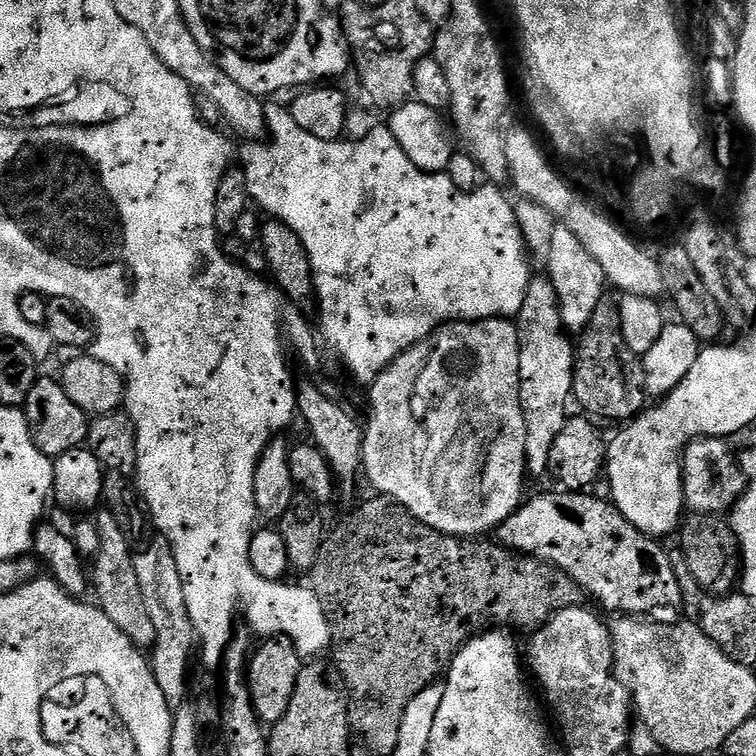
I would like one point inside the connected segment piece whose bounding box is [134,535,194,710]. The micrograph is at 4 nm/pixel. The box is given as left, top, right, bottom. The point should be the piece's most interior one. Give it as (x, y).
(162, 586)

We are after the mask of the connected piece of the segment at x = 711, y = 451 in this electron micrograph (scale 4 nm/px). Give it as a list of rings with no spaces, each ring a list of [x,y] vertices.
[[[705,436],[693,440],[682,453],[684,469],[684,502],[687,511],[701,516],[714,516],[727,513],[736,507],[748,480],[740,465],[740,457],[727,439],[718,436]]]

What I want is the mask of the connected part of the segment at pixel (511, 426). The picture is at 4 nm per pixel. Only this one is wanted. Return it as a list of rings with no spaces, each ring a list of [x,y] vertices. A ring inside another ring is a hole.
[[[503,316],[486,318],[485,320],[452,320],[436,328],[422,342],[410,346],[397,360],[387,364],[378,374],[378,378],[367,389],[368,392],[368,425],[363,425],[364,451],[362,453],[362,472],[377,488],[377,493],[387,499],[396,501],[414,518],[421,520],[426,526],[444,532],[447,536],[476,538],[489,528],[495,529],[510,514],[514,514],[525,499],[524,476],[529,475],[526,458],[526,418],[522,414],[520,401],[520,335],[515,323]],[[460,356],[468,365],[455,368]]]

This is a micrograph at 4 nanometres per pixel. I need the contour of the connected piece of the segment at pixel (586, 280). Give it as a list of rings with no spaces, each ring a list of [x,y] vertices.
[[[557,226],[550,241],[550,258],[546,262],[546,275],[552,281],[560,303],[560,322],[569,333],[579,334],[590,322],[598,302],[605,299],[606,281],[602,266],[592,260],[592,255],[578,242],[569,228]]]

